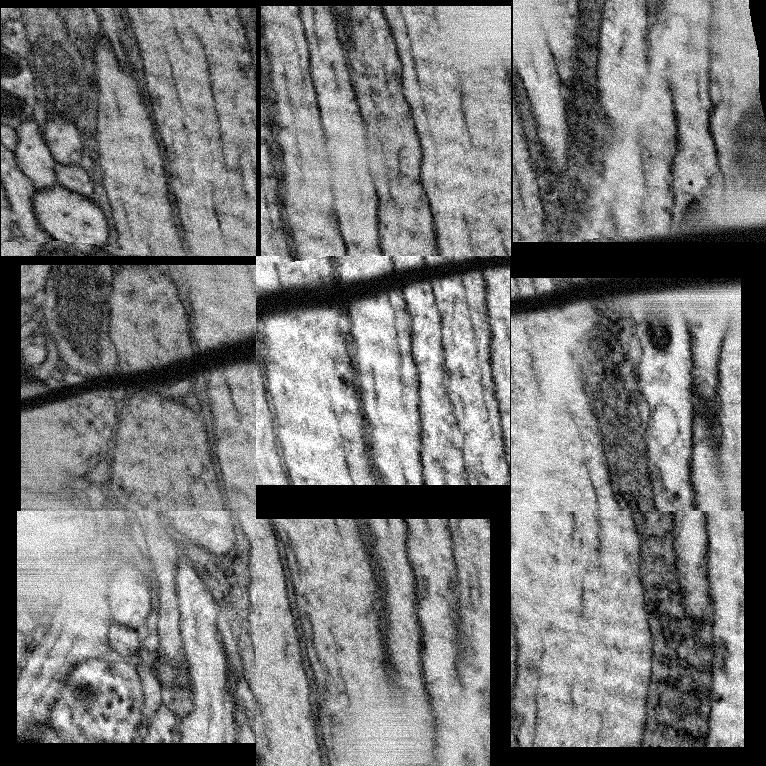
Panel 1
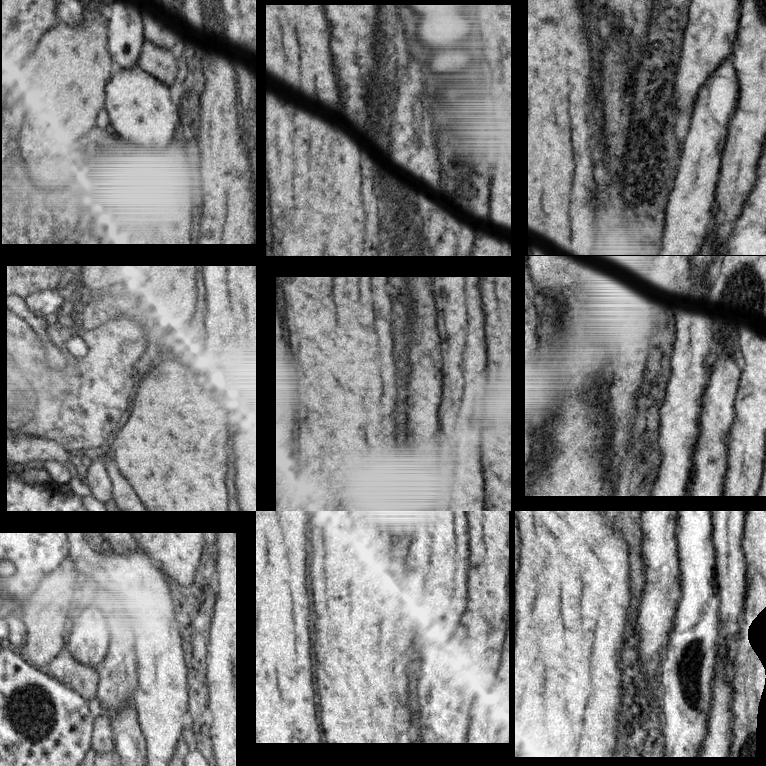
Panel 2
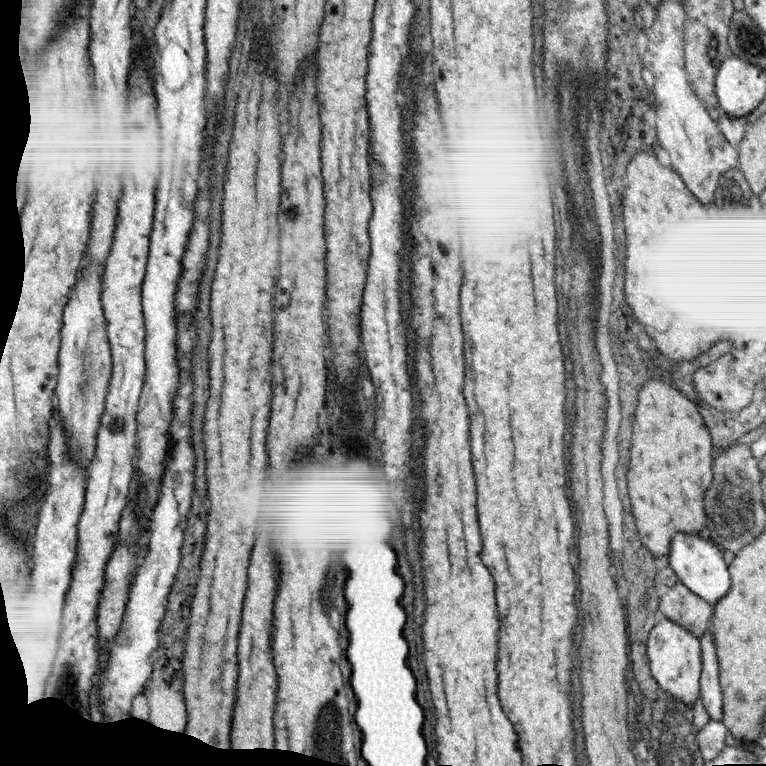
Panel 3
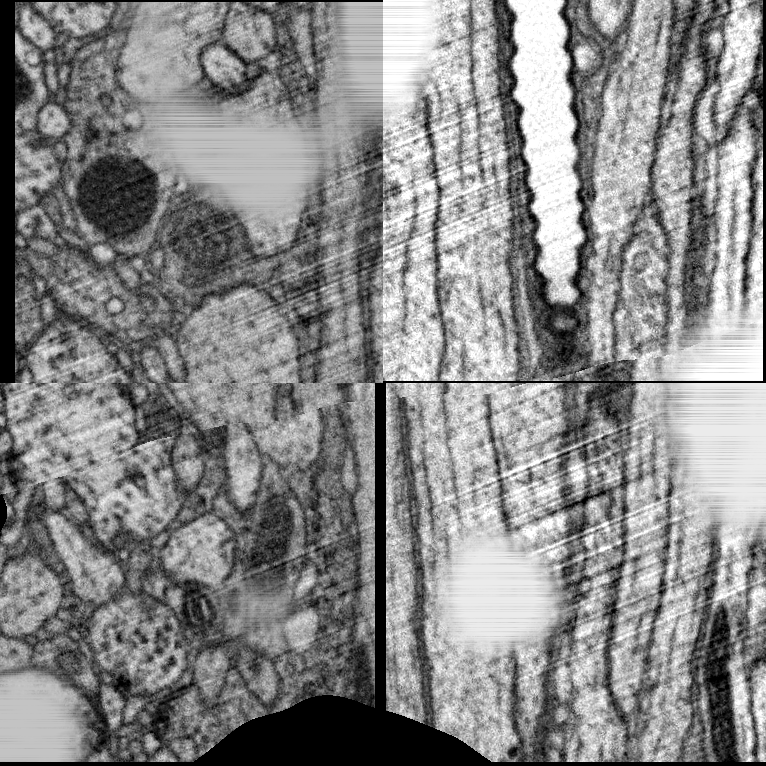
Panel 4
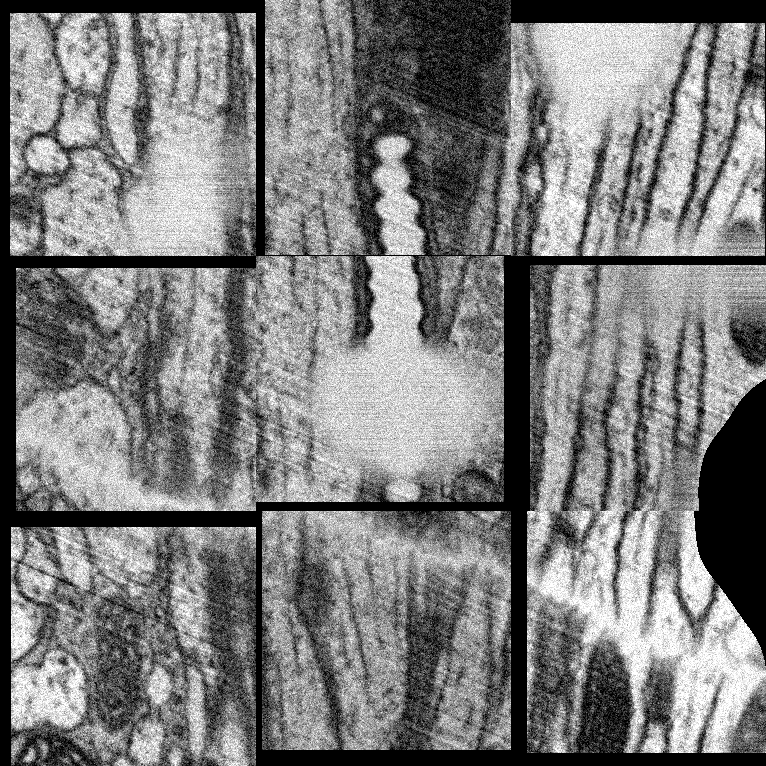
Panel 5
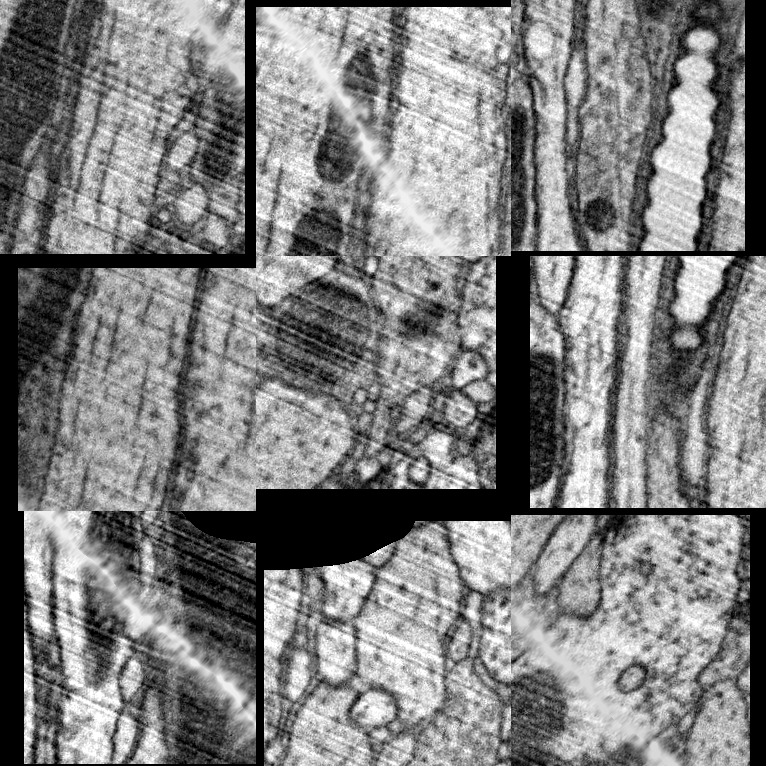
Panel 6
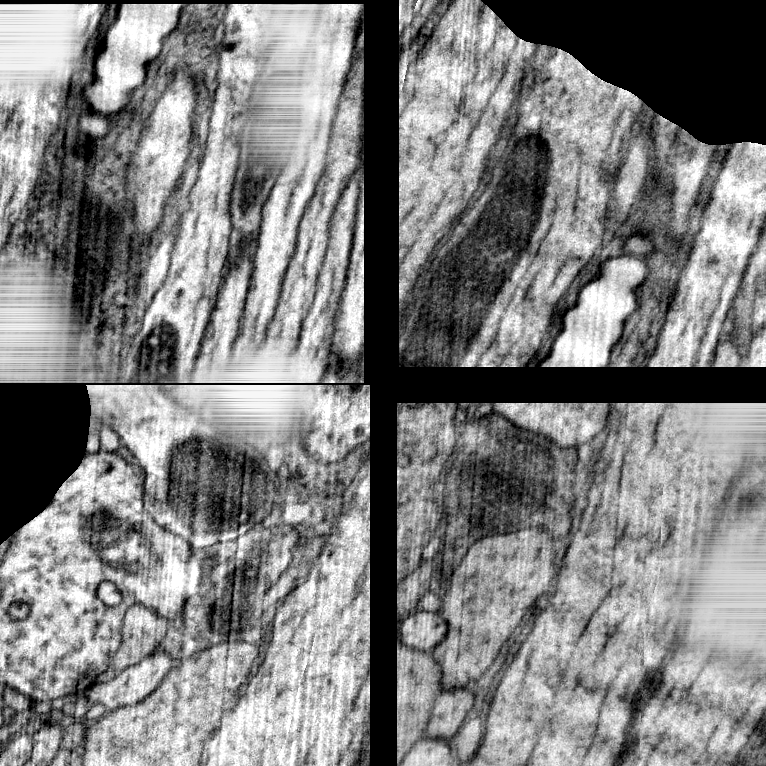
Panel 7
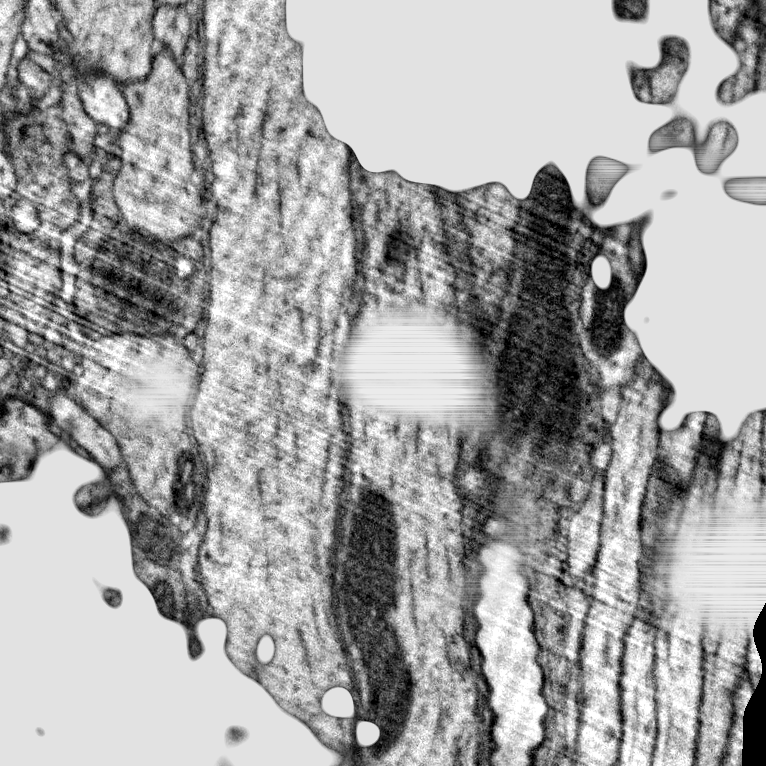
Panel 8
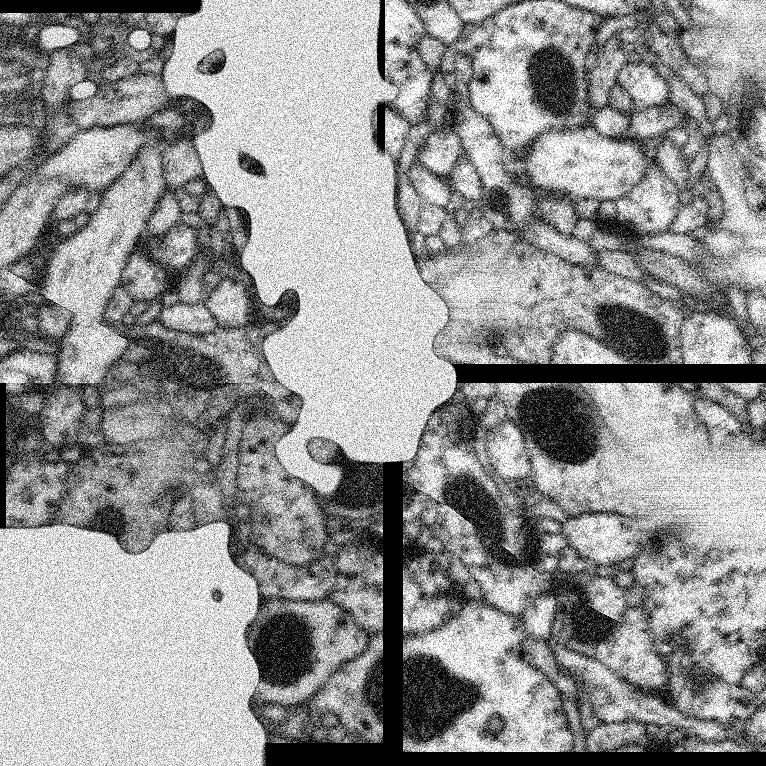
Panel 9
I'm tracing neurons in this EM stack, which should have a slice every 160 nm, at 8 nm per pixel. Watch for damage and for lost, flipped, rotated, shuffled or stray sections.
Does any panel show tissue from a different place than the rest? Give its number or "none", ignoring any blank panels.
9

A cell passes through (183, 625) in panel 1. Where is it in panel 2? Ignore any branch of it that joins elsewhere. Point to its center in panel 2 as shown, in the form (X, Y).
(161, 686)

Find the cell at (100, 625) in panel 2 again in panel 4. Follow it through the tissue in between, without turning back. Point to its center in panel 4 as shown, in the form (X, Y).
(204, 553)

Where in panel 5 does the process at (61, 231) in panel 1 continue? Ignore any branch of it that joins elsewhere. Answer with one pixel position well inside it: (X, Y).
(45, 156)

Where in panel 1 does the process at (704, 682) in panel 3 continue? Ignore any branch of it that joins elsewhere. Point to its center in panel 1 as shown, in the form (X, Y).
(35, 157)

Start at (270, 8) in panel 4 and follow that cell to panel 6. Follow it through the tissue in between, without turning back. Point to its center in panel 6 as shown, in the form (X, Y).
(348, 579)

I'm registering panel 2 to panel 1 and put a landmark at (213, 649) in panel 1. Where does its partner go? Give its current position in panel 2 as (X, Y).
(159, 683)

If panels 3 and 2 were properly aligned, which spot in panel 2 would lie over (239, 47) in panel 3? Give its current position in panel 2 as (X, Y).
(604, 624)

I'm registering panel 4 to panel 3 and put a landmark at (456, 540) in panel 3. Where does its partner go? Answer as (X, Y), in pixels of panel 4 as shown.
(453, 109)

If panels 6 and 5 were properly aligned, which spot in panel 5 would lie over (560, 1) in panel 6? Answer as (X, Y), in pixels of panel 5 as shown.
(568, 310)

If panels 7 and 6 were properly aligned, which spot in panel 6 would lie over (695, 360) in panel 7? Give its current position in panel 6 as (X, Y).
(577, 332)

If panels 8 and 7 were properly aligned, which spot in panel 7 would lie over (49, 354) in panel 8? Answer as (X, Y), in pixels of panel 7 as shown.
(48, 754)

